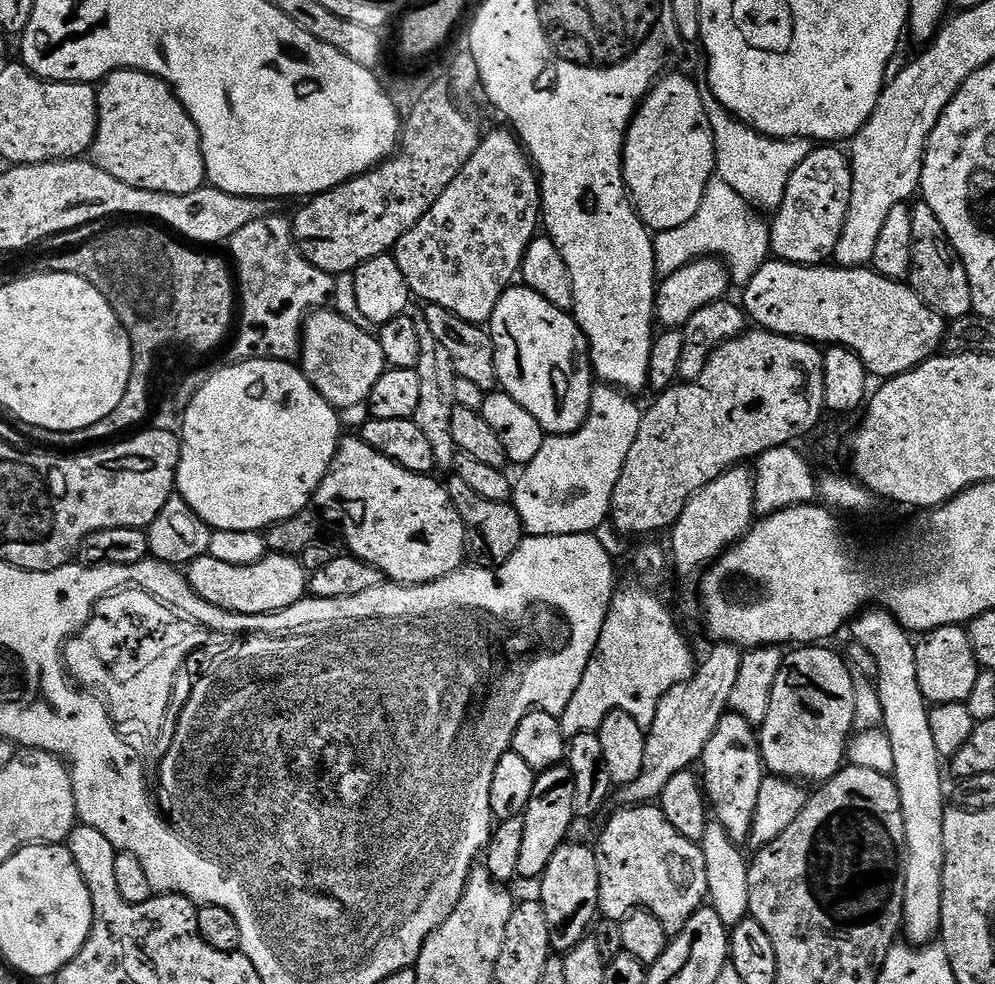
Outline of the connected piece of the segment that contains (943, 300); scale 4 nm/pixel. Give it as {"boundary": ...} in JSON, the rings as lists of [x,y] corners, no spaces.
{"boundary":[[[923,202],[911,205],[914,222],[914,242],[912,243],[912,265],[908,271],[907,283],[916,291],[918,298],[926,302],[945,321],[960,320],[973,311],[972,287],[966,274],[966,266],[954,250],[946,230],[942,230],[942,222],[938,222],[938,214],[930,210]]]}

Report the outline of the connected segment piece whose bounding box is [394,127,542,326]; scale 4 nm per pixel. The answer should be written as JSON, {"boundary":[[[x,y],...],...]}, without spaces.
{"boundary":[[[507,127],[504,128],[490,133],[489,136],[487,133],[481,139],[478,150],[474,150],[470,162],[466,162],[466,166],[462,166],[458,178],[454,178],[454,182],[450,182],[450,186],[446,186],[446,190],[442,190],[442,198],[438,198],[438,202],[434,202],[434,206],[430,206],[428,213],[410,231],[402,234],[402,238],[396,243],[394,249],[394,255],[398,262],[398,270],[402,270],[402,278],[406,278],[409,293],[415,299],[417,296],[418,299],[424,300],[423,303],[425,305],[433,304],[434,306],[442,306],[442,310],[450,310],[450,314],[454,314],[471,324],[481,326],[487,325],[491,321],[494,314],[494,306],[498,306],[498,298],[502,298],[504,291],[513,287],[514,281],[519,277],[522,258],[526,254],[530,242],[536,239],[538,229],[542,224],[542,201],[540,198],[540,182],[537,169],[534,167],[524,145],[516,137],[515,132],[509,130]]]}

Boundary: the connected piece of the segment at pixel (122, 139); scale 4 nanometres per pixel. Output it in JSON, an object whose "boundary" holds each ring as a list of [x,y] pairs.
{"boundary":[[[121,70],[104,77],[98,88],[98,95],[101,99],[100,121],[92,143],[91,163],[106,170],[106,174],[126,182],[126,186],[151,192],[181,196],[194,194],[194,190],[205,187],[204,159],[198,126],[194,126],[190,114],[186,114],[182,102],[167,82],[148,72]]]}

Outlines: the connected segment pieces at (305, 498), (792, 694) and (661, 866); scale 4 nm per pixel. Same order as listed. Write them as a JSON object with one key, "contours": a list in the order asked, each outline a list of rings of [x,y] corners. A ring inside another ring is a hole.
{"contours":[[[[254,360],[240,363],[225,363],[225,368],[220,368],[209,375],[205,385],[202,386],[193,400],[184,411],[184,425],[180,437],[180,465],[176,471],[175,491],[184,501],[193,508],[208,527],[221,532],[222,530],[238,530],[239,532],[263,533],[272,525],[282,522],[286,518],[294,518],[294,514],[305,511],[313,503],[318,486],[326,476],[326,470],[336,453],[342,439],[342,416],[337,409],[332,407],[322,394],[307,380],[303,371],[295,363],[287,360]]],[[[800,646],[785,655],[784,665],[778,670],[778,678],[774,682],[774,694],[770,694],[766,722],[758,728],[760,758],[771,775],[802,782],[823,782],[840,771],[850,748],[848,735],[856,720],[856,684],[852,676],[854,672],[847,659],[841,653],[839,656],[831,652],[828,646]]],[[[651,803],[639,806],[621,807],[621,812],[616,812],[604,824],[604,829],[600,832],[600,841],[594,844],[596,861],[598,862],[598,874],[600,875],[600,911],[599,915],[606,919],[621,921],[629,912],[633,910],[643,910],[654,914],[654,918],[658,918],[658,922],[662,922],[662,926],[670,934],[681,932],[686,926],[686,922],[702,907],[705,907],[708,900],[708,883],[706,882],[706,858],[702,854],[699,843],[690,838],[682,838],[682,834],[678,834],[678,830],[674,830],[674,826],[670,826],[670,822],[666,822],[666,814],[662,814],[662,810],[658,806]]]]}

